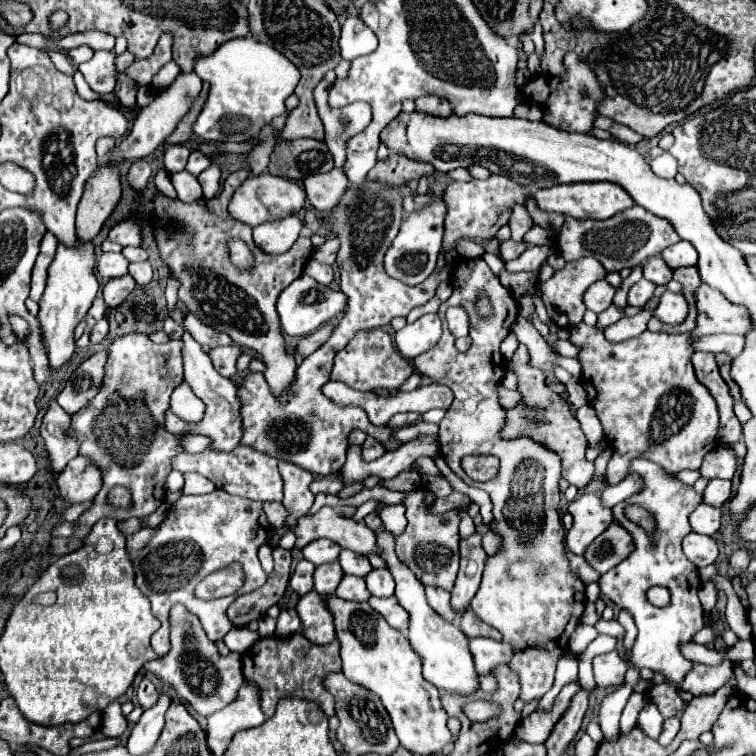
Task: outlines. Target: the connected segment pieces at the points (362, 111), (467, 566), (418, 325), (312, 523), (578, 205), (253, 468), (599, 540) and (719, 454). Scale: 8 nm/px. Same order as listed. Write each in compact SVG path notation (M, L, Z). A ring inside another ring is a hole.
M323 80L323 84L315 88L315 104L325 124L325 142L329 144L329 150L333 152L335 166L341 168L347 158L345 144L351 136L365 130L365 126L371 120L371 108L365 102L359 106L331 108L327 102L327 96L329 96L329 84Z
M473 534L469 540L461 540L459 548L461 568L451 590L451 608L457 612L457 616L461 616L469 608L469 602L479 588L483 564L487 560L487 554L481 548L481 534Z
M425 314L395 334L397 348L407 360L413 360L415 356L433 348L439 342L439 338L441 338L441 320L437 314Z
M321 508L313 516L301 516L295 526L295 550L303 550L309 542L327 538L335 544L341 544L341 548L353 550L361 556L367 554L379 554L377 536L373 530L369 530L363 522L355 522L353 518L345 518L335 508Z
M571 182L571 184L557 184L551 188L537 190L535 202L541 210L549 212L559 212L559 214L569 214L573 218L591 218L591 220L605 220L615 216L617 212L633 206L633 198L613 182Z
M237 446L231 452L217 452L217 450L205 450L201 454L183 452L181 456L177 456L177 460L173 460L173 468L181 470L183 474L197 472L209 478L217 488L235 496L243 496L243 498L259 500L259 502L283 500L283 480L281 480L281 474L277 472L277 460L249 446Z
M613 522L587 548L585 560L597 572L607 572L619 562L623 562L633 550L635 550L635 542L633 542L633 536L629 536L629 530L625 530L619 522Z
M717 446L715 450L711 450L701 468L699 468L699 474L701 478L707 478L707 480L713 480L713 478L733 478L733 474L737 472L737 456L733 452L731 446Z

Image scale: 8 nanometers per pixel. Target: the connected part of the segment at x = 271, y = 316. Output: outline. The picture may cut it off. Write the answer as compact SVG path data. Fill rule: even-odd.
M237 170L227 176L221 194L217 194L215 198L199 198L189 204L171 200L157 192L151 200L153 236L163 262L171 270L171 276L179 280L179 302L183 302L187 306L187 312L197 316L203 324L229 334L241 348L253 348L255 352L259 352L263 362L267 364L263 376L271 392L275 396L281 396L285 390L291 388L297 364L295 358L285 350L275 302L279 294L295 278L301 276L305 262L313 252L313 246L309 238L299 238L291 246L291 250L283 254L267 254L259 246L255 246L251 238L251 226L235 220L227 210L233 192L239 188L241 182L247 180L249 174L249 170ZM231 236L239 236L249 244L251 252L257 258L255 270L241 272L233 268L233 264L229 264L225 244Z

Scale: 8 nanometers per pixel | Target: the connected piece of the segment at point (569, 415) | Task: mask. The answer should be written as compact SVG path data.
M519 344L519 348L511 356L511 360L507 362L507 370L513 370L513 374L517 376L517 382L519 382L517 392L521 394L521 402L515 408L505 410L507 422L501 428L501 438L511 440L511 438L527 436L535 442L541 442L545 448L549 448L563 460L563 478L567 478L577 488L585 488L593 478L593 464L587 462L587 458L585 458L587 438L571 410L571 404L567 404L567 400L563 400L563 396L559 396L557 392L553 392L551 388L545 386L545 372L529 364L527 346Z

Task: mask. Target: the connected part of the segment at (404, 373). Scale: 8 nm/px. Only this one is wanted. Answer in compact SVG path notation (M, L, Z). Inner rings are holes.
M377 328L377 330L361 330L353 336L353 340L337 352L335 366L331 372L331 380L345 382L347 386L363 392L375 392L379 388L399 390L401 384L413 374L413 366L391 346L391 336Z

